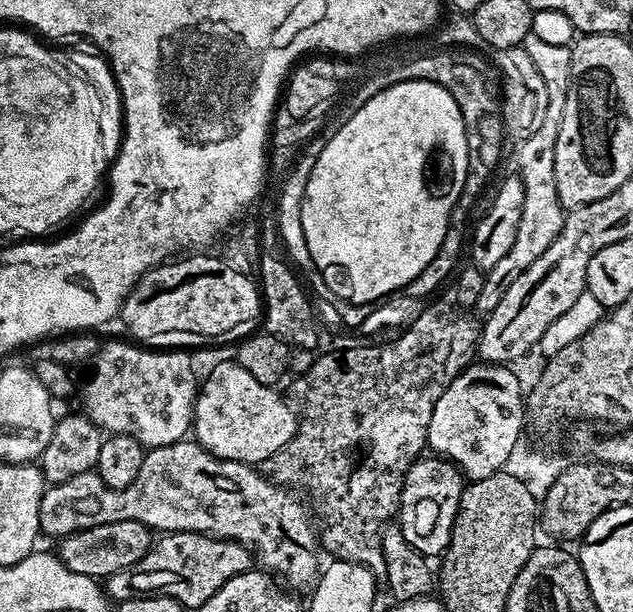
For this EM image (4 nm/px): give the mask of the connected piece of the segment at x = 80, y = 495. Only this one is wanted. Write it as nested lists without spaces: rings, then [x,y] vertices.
[[[184,440],[148,449],[143,456],[141,472],[137,472],[137,480],[133,480],[129,488],[109,488],[95,470],[81,472],[81,476],[73,476],[73,480],[48,485],[41,496],[39,528],[44,535],[48,534],[52,540],[58,540],[78,530],[93,528],[97,524],[117,524],[117,520],[137,520],[152,532],[184,530],[190,534],[230,538],[231,541],[239,542],[246,550],[251,551],[254,561],[266,573],[278,576],[288,587],[307,585],[310,587],[321,570],[321,565],[319,566],[321,538],[317,533],[317,526],[311,523],[311,514],[307,511],[306,504],[299,502],[298,497],[300,498],[300,495],[288,487],[276,486],[254,465],[218,458],[198,442]]]

